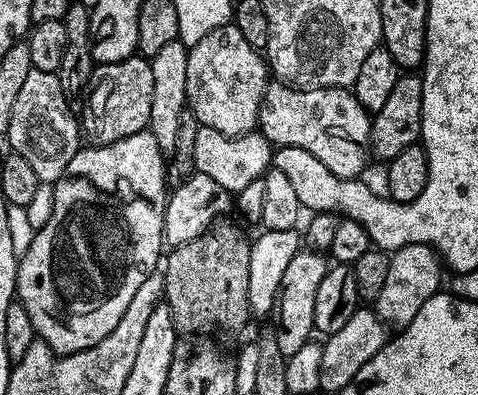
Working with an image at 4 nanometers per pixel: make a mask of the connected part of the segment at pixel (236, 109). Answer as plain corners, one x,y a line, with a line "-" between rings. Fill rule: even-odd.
234,22
217,26
217,30
209,30
209,34
201,38
201,42
190,45
185,66
187,107
204,128
212,128
226,136
243,136
246,132
256,131
259,123
259,106
268,83
268,61
261,55
260,49
249,46
249,42
245,42
245,37
242,36
241,30
237,30

